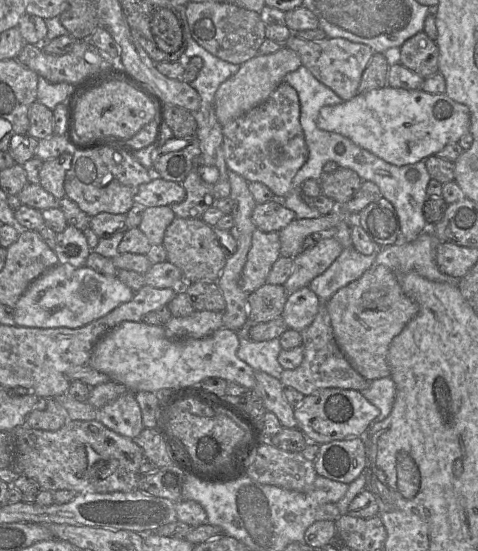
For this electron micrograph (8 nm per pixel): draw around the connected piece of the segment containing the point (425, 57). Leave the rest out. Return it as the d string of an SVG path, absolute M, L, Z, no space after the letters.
M418 32L406 40L395 54L396 60L423 79L439 72L438 46L425 32Z

